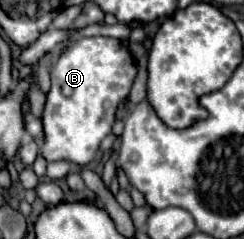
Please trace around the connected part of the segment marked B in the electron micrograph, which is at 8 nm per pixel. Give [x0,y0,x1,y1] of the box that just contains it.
[41,36,137,166]

